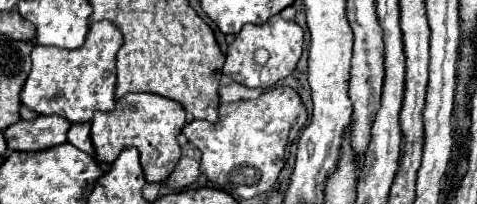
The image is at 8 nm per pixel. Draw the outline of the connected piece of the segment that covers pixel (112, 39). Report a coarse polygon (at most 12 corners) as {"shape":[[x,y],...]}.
{"shape":[[91,23],[75,51],[35,45],[21,91],[39,115],[113,111],[121,31]]}

